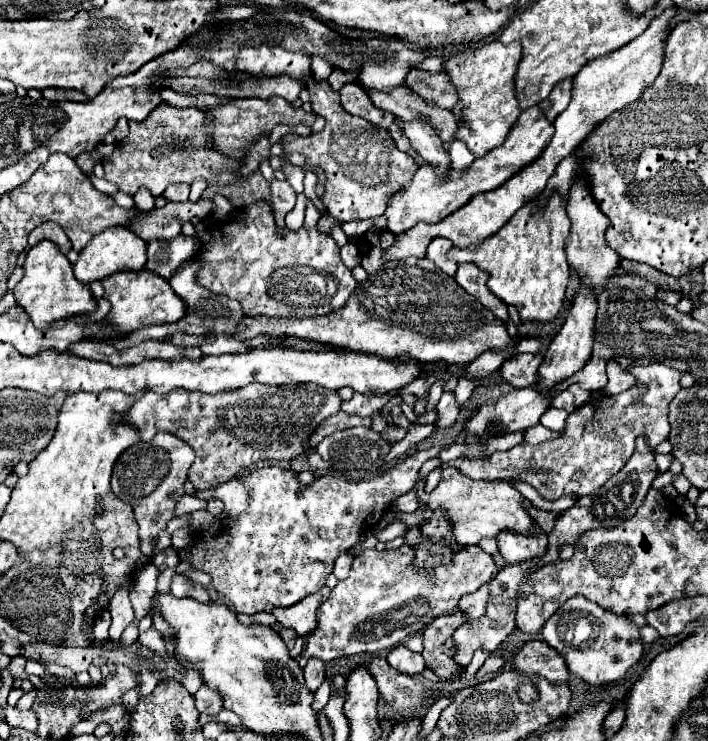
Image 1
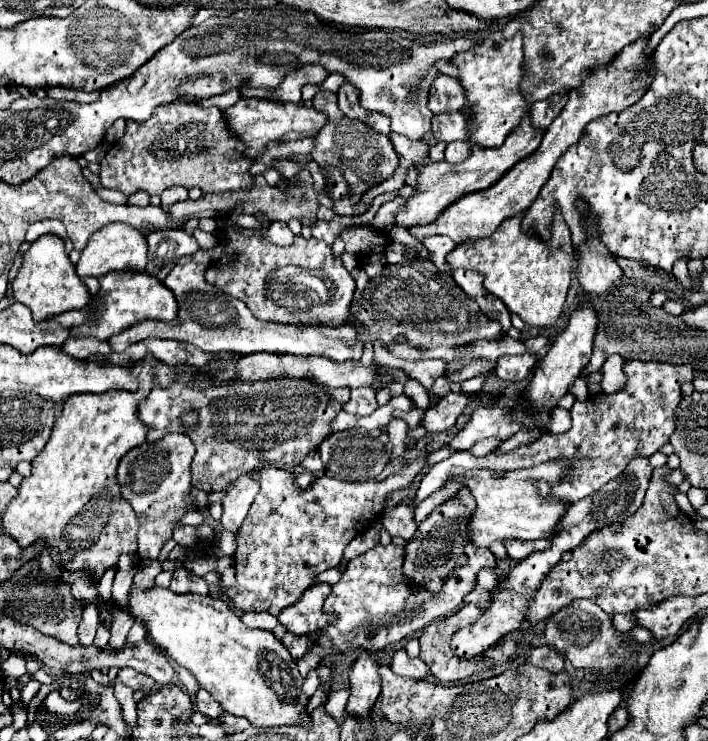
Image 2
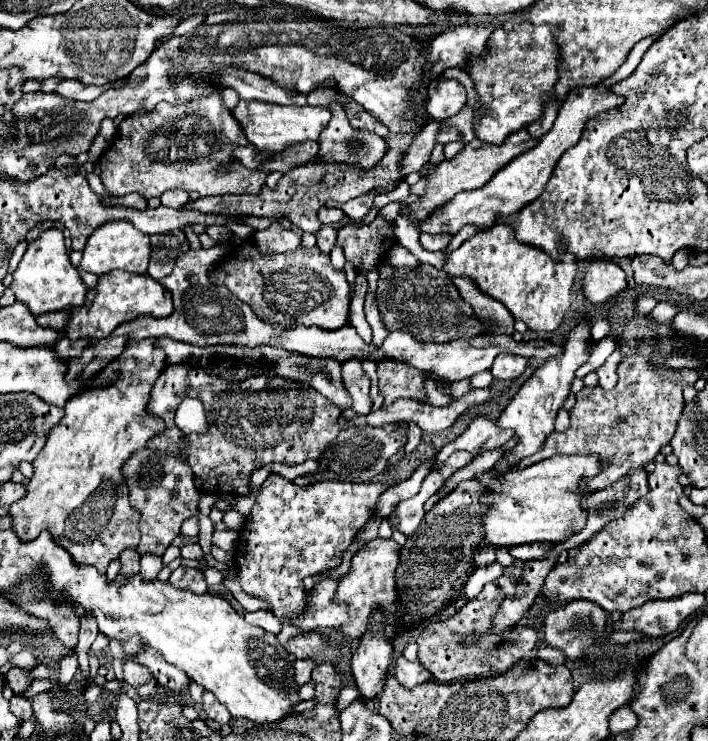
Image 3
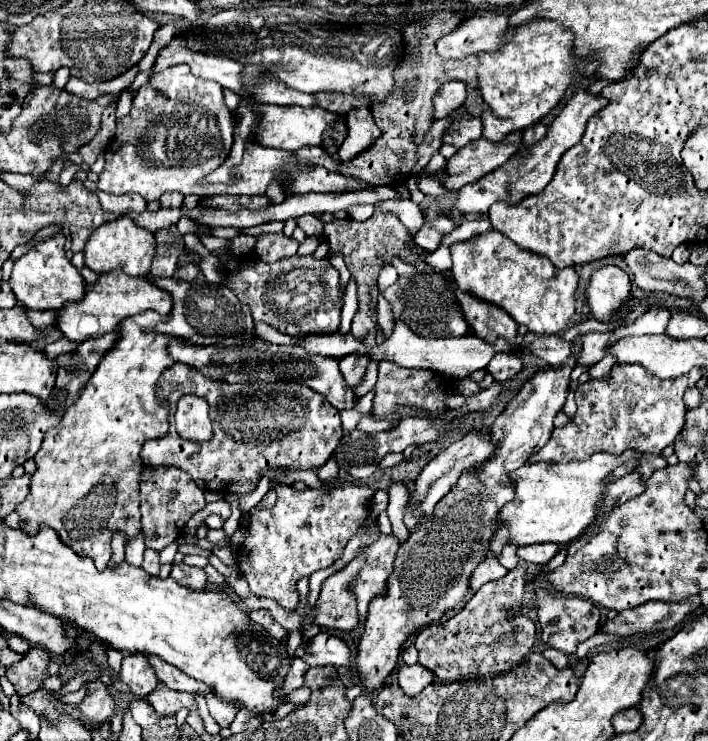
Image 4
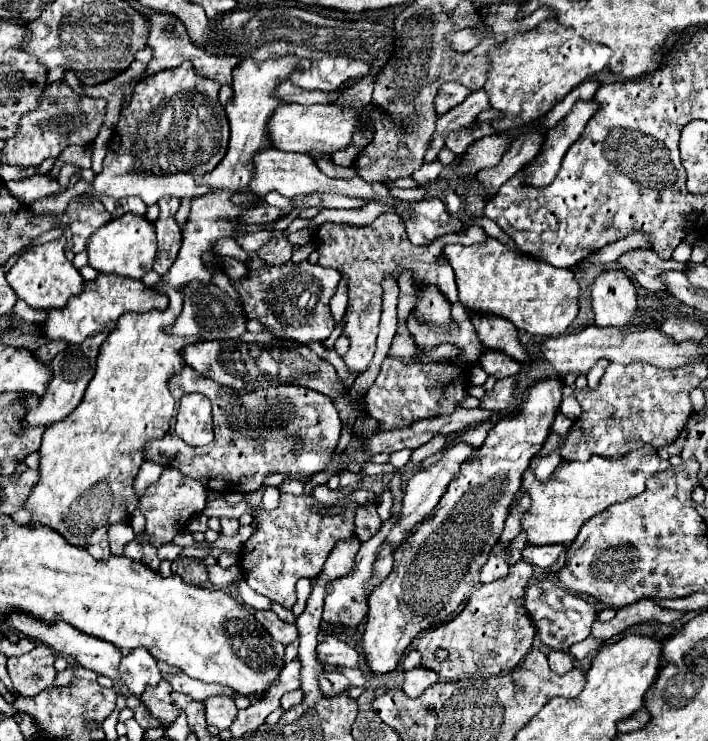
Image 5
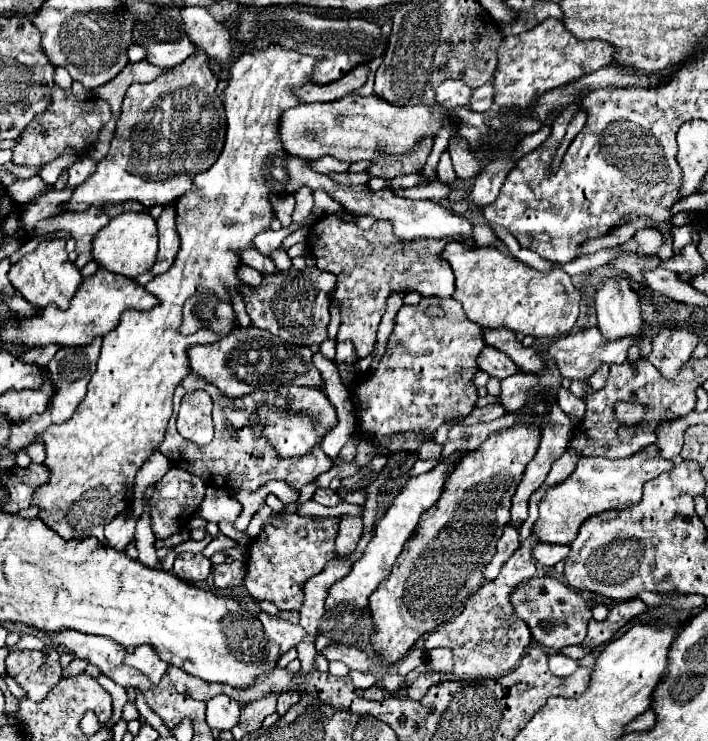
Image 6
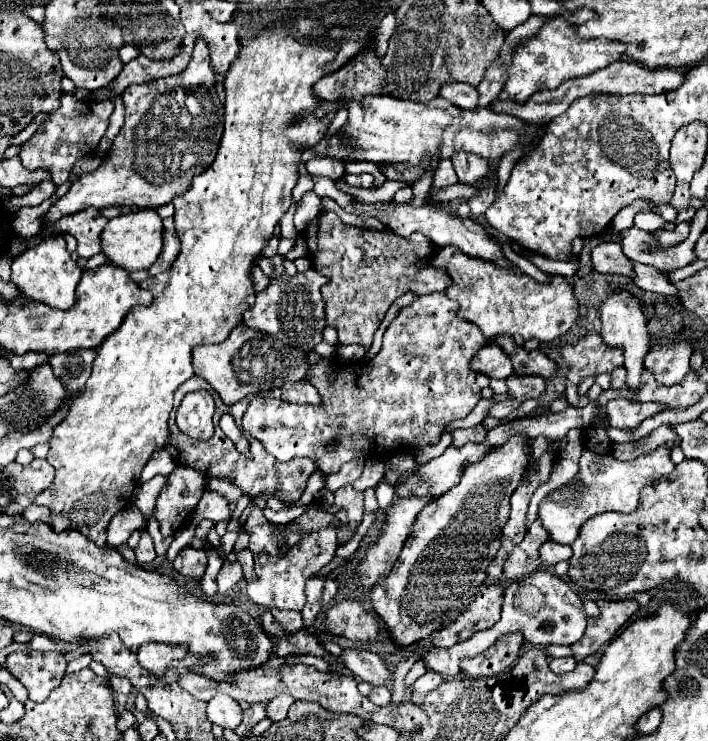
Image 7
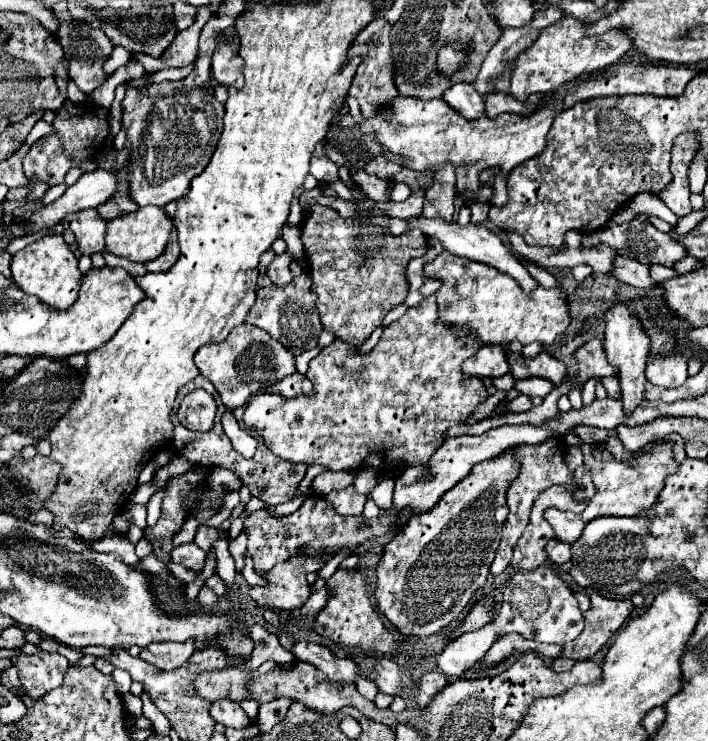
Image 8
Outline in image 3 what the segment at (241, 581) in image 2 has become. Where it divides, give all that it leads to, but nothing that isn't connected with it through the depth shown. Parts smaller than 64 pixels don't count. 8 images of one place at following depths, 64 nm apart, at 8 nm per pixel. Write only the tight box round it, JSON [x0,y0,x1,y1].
[234,472,388,618]

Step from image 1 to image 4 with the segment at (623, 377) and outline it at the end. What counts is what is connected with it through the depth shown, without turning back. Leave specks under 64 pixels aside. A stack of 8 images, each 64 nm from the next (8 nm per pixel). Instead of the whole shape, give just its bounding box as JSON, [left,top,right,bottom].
[588,356,616,380]

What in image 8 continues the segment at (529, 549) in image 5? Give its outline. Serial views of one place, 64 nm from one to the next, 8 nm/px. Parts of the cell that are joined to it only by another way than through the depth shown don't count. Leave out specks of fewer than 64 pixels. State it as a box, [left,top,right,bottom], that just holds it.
[546,540,570,566]

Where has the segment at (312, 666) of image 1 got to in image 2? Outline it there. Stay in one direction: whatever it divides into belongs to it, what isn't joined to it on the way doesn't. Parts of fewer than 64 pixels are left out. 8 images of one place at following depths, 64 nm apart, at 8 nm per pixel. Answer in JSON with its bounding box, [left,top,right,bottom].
[302,668,320,696]

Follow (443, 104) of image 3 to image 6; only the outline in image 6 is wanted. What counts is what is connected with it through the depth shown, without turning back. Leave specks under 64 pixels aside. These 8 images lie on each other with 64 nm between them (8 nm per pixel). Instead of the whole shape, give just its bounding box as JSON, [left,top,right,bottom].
[436,80,472,108]

